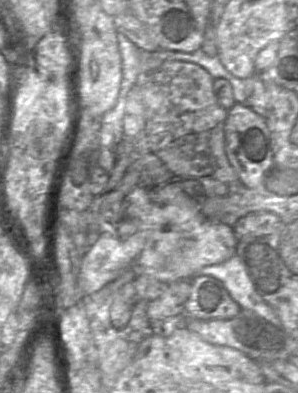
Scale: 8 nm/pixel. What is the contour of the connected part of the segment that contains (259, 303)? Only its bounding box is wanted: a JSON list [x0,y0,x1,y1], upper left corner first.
[198,253,281,325]

